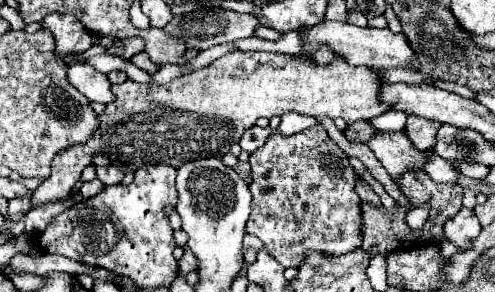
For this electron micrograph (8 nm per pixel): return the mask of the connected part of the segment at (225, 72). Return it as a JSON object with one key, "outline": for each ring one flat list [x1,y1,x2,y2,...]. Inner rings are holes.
{"outline":[[233,50,221,58,217,58,207,68,197,72,179,76,165,86,155,84,137,84,127,80,123,84,113,86,115,102,107,106,107,110,99,116,99,130,95,136,81,146,73,146,53,158,51,176,39,184,33,192,33,206,45,206,55,200,63,200,71,194,73,186,79,182,81,172,87,164,93,162,93,154,113,156,113,160,121,160,135,168,143,164,169,164,179,168,181,164,197,158,209,156,225,156,231,150,231,144,239,142,245,130,249,130,259,118,273,118,283,116,287,112,297,112,303,116,329,116,329,118,343,118,347,124,353,124,361,118,377,118,389,112,393,106,385,106,381,102,381,86,385,82,381,76,367,66,349,66,341,62,341,58,333,58,331,64,323,66,317,64,313,58,305,58,305,54,291,56,291,54,275,54,275,52,241,52]]}

